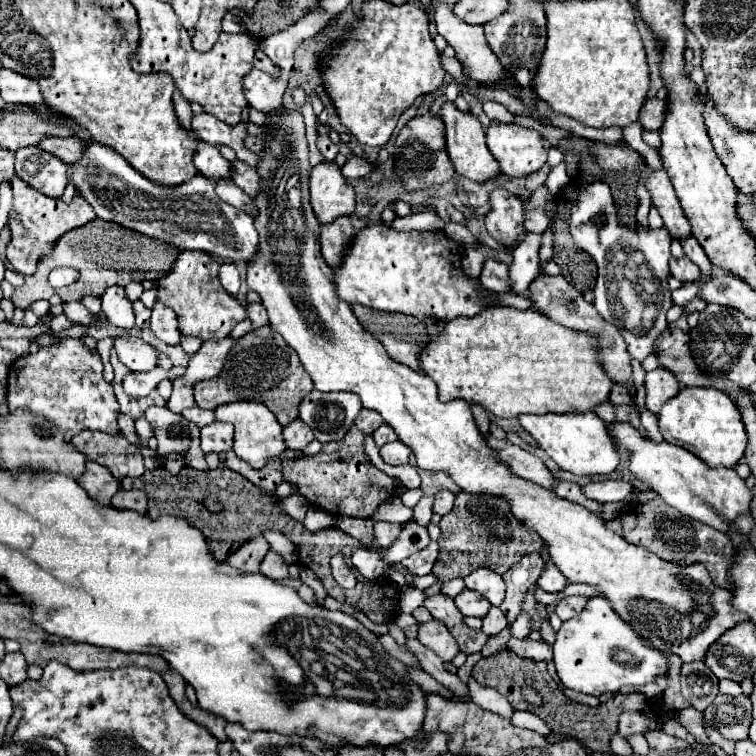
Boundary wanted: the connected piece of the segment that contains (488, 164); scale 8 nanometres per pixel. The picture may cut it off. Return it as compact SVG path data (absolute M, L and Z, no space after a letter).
M450 102L442 106L440 116L446 126L446 148L448 148L448 154L450 154L450 160L454 164L456 172L478 184L484 184L484 182L496 178L500 174L500 166L486 146L486 138L484 138L480 120L474 114L464 114L464 112L456 110L456 104L450 104Z

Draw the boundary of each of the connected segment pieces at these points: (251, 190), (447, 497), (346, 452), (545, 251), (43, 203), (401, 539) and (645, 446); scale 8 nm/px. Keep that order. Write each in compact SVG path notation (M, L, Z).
M240 160L232 162L232 182L236 186L240 186L250 198L256 198L256 194L260 190L260 176L256 174L254 168L246 166Z
M440 490L436 496L434 496L434 504L432 504L432 510L440 516L448 514L452 510L452 504L454 504L454 494L450 490Z
M360 410L348 434L338 442L328 442L316 456L304 456L284 462L284 480L294 484L298 492L316 508L334 516L372 518L374 510L394 494L394 480L380 472L364 454L364 438L382 424L374 410Z
M548 228L546 234L544 234L544 248L540 248L540 272L538 272L540 276L546 274L544 264L550 262L550 260L552 260L552 230Z
M14 176L10 180L12 192L14 192L14 200L12 200L12 210L8 214L8 230L10 230L10 244L6 248L6 258L12 264L12 268L24 276L30 276L36 272L38 262L52 252L54 244L70 230L80 228L84 224L88 224L90 220L96 218L92 206L88 206L80 194L74 196L74 200L70 204L64 204L60 198L48 198L42 196L38 190L32 190L24 180L20 180L18 176Z
M410 520L410 522L406 522L406 524L402 526L400 536L388 546L388 550L384 552L382 560L388 562L388 564L396 564L396 562L408 558L410 554L422 550L422 548L428 546L428 544L430 544L428 530Z
M616 424L610 434L620 446L628 448L632 474L640 478L650 490L654 490L666 504L674 506L692 520L698 520L714 530L728 532L740 514L750 514L752 492L734 470L710 468L680 446L674 446L670 442L656 444L640 436L640 432L630 424Z

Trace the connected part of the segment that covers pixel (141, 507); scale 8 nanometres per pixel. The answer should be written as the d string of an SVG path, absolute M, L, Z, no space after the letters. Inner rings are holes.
M118 490L112 498L112 506L120 510L136 510L140 514L146 512L146 494L142 490Z

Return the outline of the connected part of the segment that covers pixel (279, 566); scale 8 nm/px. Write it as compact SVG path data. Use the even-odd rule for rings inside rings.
M268 552L264 556L264 562L260 564L260 574L272 578L272 580L278 580L278 582L284 582L288 578L288 564L284 562L284 558L276 552Z

